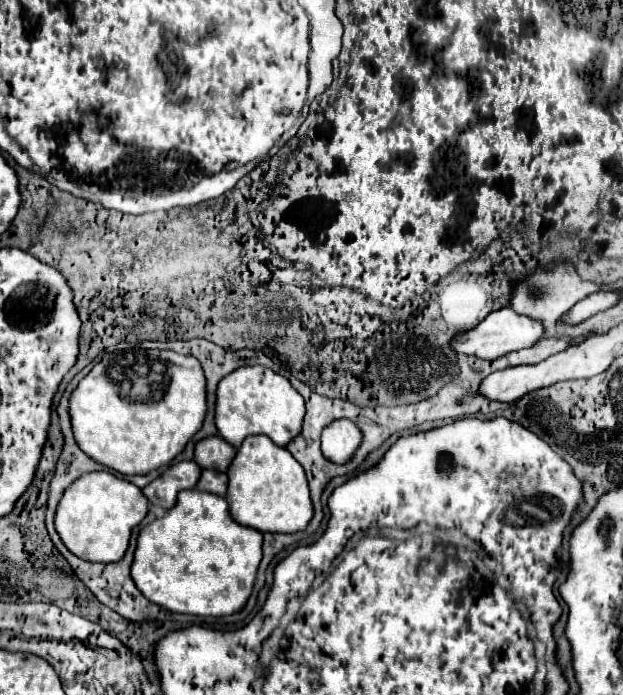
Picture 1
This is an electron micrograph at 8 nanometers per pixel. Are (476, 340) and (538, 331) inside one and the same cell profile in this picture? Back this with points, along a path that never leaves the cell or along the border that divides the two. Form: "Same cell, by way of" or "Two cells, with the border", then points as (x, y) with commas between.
Same cell, by way of (507, 333)

